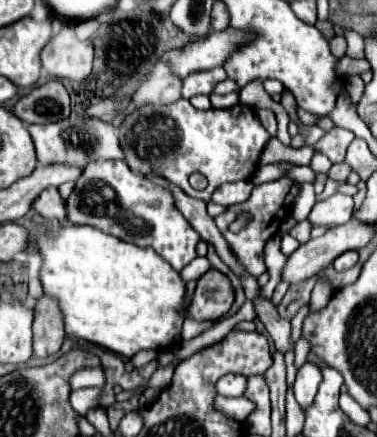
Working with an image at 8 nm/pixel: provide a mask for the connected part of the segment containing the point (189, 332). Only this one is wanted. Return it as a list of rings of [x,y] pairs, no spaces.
[[[185,318],[185,322],[183,322],[183,332],[181,332],[181,338],[183,338],[183,340],[191,340],[191,338],[199,336],[203,330],[207,330],[209,326],[213,326],[213,324],[211,324],[211,322],[209,322],[209,324],[205,324],[205,322],[197,324],[197,322],[193,322],[193,318]]]

